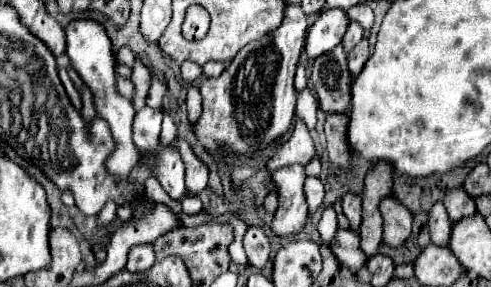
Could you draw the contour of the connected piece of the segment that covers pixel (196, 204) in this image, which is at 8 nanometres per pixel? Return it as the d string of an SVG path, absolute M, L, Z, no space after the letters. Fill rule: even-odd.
M186 195L186 197L182 199L182 213L192 215L192 213L200 213L200 211L202 211L202 201L200 201L200 197L196 197L196 195Z

